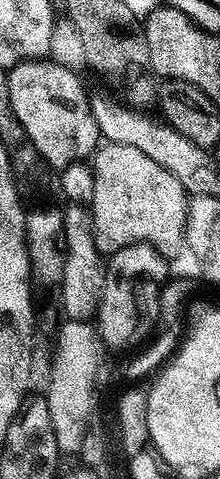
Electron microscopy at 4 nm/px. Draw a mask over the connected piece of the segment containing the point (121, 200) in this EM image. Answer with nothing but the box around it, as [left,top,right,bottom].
[91,140,189,260]

